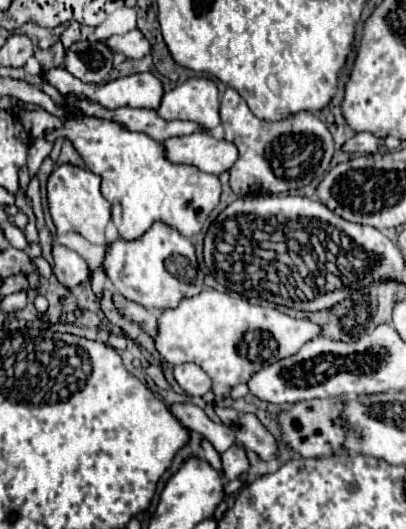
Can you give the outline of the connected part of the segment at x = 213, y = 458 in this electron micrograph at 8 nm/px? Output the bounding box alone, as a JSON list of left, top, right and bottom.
[202,440,224,472]

